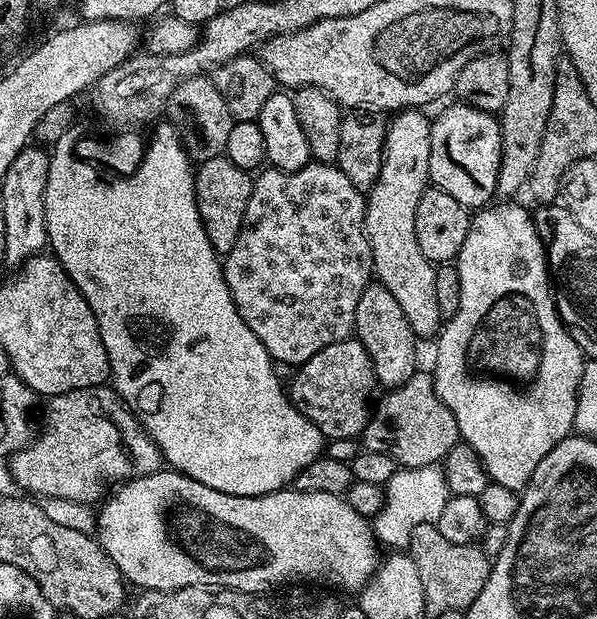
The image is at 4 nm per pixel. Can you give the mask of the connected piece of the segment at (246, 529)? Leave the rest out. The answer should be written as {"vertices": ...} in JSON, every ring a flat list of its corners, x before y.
{"vertices":[[158,468,146,478,120,483,100,503,99,509,95,514,97,541,107,556,111,556,126,583,134,582,141,590,211,586,242,590,244,594,264,594,284,587,281,586,284,582,314,582,317,588,357,592,369,582,379,563,379,542,370,519,359,516,340,494,286,488,257,498,244,498,215,492,215,488,207,488,207,484,199,484,199,480,191,480,178,470]]}

